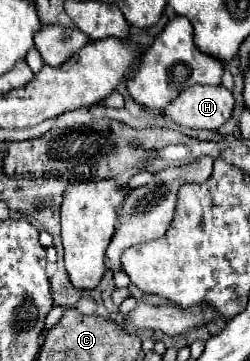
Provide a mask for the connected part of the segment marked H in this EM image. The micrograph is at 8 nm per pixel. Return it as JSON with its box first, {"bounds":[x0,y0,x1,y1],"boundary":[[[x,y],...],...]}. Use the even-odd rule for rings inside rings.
{"bounds":[164,85,234,129],"boundary":[[[192,85],[164,109],[164,115],[180,127],[220,129],[232,117],[232,111],[234,95],[226,87]]]}

